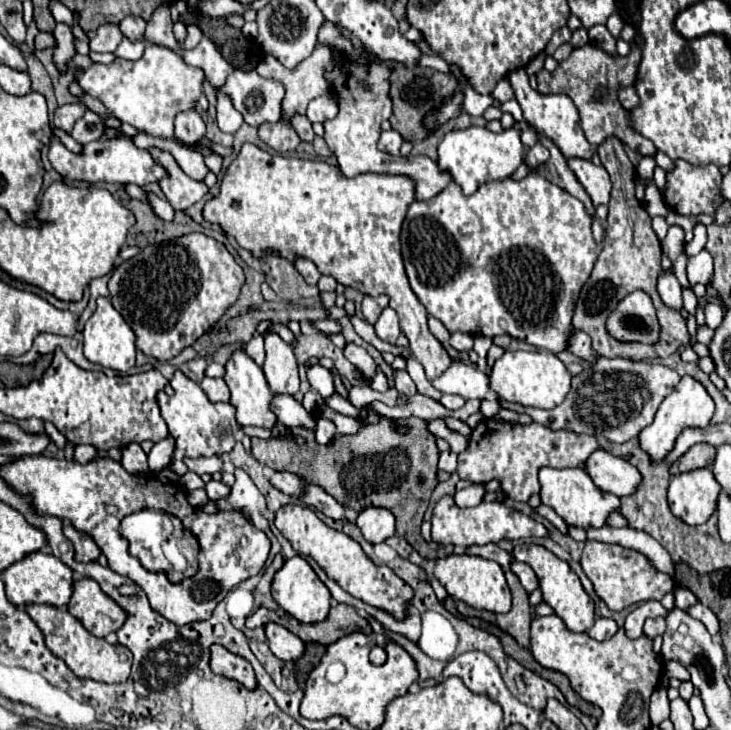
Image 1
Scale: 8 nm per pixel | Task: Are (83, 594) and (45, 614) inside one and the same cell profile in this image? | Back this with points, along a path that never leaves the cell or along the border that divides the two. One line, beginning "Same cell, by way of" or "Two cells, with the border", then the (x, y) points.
Two cells, with the border (65, 606), (66, 611), (72, 617), (78, 619), (92, 635), (104, 638)

